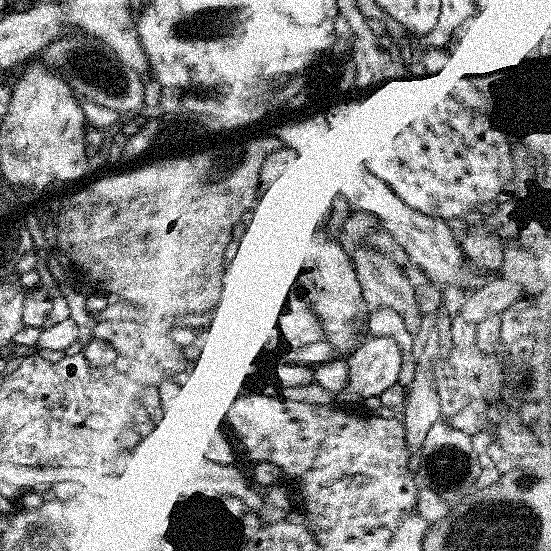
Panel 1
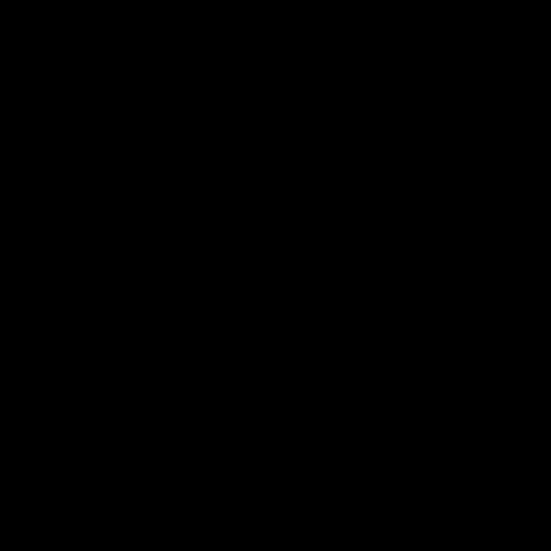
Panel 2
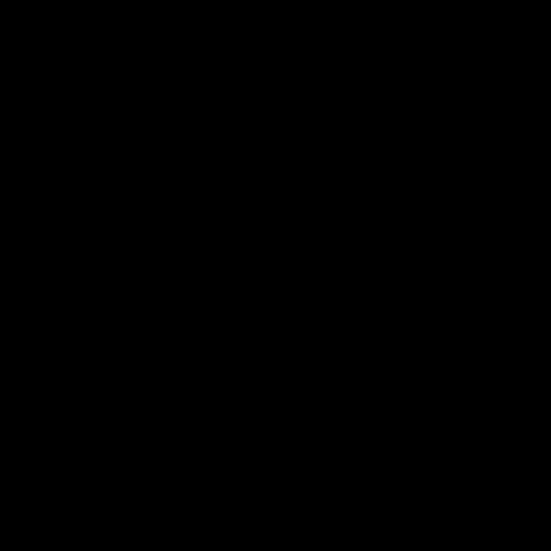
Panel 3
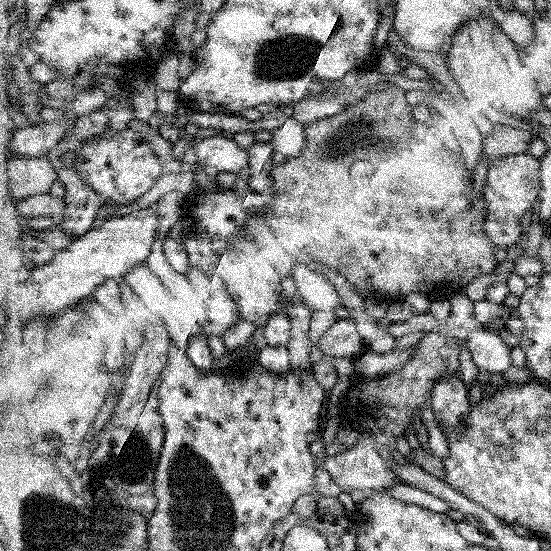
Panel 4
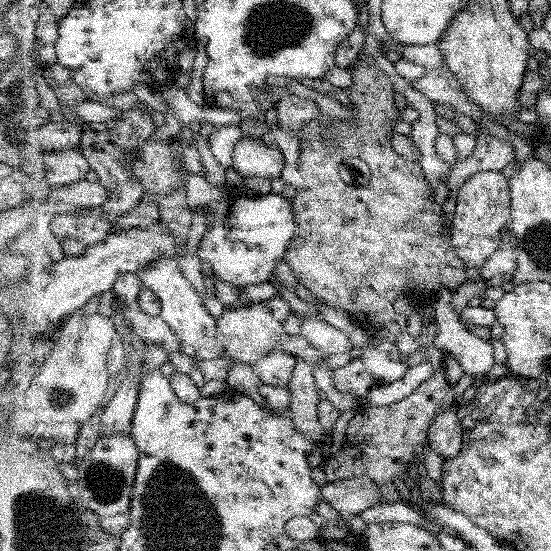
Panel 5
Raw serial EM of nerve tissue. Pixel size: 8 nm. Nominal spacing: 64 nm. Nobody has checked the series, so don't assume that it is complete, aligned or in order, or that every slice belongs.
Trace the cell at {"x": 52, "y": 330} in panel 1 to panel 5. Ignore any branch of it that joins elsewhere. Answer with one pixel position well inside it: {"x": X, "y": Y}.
{"x": 477, "y": 357}

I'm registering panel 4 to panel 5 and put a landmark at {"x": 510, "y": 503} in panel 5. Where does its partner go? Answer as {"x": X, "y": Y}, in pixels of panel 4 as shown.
{"x": 530, "y": 492}

